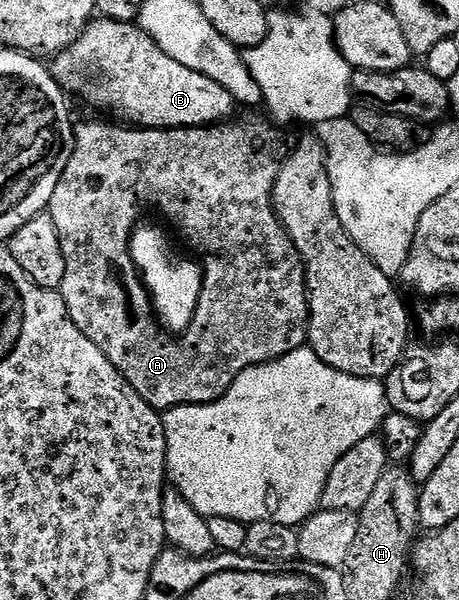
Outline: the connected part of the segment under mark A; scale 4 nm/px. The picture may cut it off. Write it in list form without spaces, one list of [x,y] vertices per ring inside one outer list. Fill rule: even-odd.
[[[241,116],[233,117],[227,122],[217,122],[215,126],[184,126],[180,130],[149,130],[147,128],[128,128],[132,130],[123,130],[120,126],[106,126],[102,122],[84,122],[75,127],[74,141],[72,144],[72,153],[68,156],[68,167],[64,169],[64,175],[62,180],[58,184],[58,188],[54,190],[54,196],[50,200],[50,204],[47,208],[47,213],[51,214],[54,220],[54,228],[58,228],[58,240],[62,244],[62,256],[66,260],[66,276],[62,276],[62,284],[60,285],[59,292],[64,298],[66,308],[70,312],[70,316],[74,320],[74,324],[78,324],[78,328],[83,334],[90,340],[94,340],[94,344],[98,344],[98,348],[102,348],[102,352],[106,354],[118,368],[118,372],[127,380],[128,383],[134,388],[134,392],[138,392],[138,396],[142,396],[142,400],[146,400],[146,404],[150,404],[161,412],[167,412],[175,408],[175,406],[205,406],[211,402],[216,402],[225,392],[228,391],[234,384],[234,380],[238,380],[238,376],[242,376],[242,372],[246,372],[246,368],[251,366],[261,366],[267,362],[273,362],[278,360],[282,356],[286,356],[290,352],[295,350],[305,349],[308,340],[308,317],[310,315],[308,310],[308,279],[306,277],[306,267],[304,261],[300,259],[300,254],[296,250],[296,245],[292,243],[292,238],[286,231],[284,226],[280,222],[279,215],[276,214],[276,207],[272,202],[272,194],[274,192],[274,186],[276,184],[276,177],[280,171],[280,163],[282,161],[281,155],[276,155],[279,152],[280,146],[276,143],[276,134],[272,131],[274,129],[273,123],[269,121],[267,117],[264,118],[240,118]],[[144,209],[157,210],[166,221],[172,226],[177,226],[180,229],[180,234],[197,250],[199,261],[202,263],[202,269],[204,272],[204,287],[200,293],[200,299],[198,300],[198,308],[194,312],[192,323],[177,336],[175,333],[169,332],[158,321],[157,315],[154,313],[154,307],[152,305],[152,299],[136,269],[136,265],[132,263],[132,235],[137,229],[140,217],[144,214]]]

